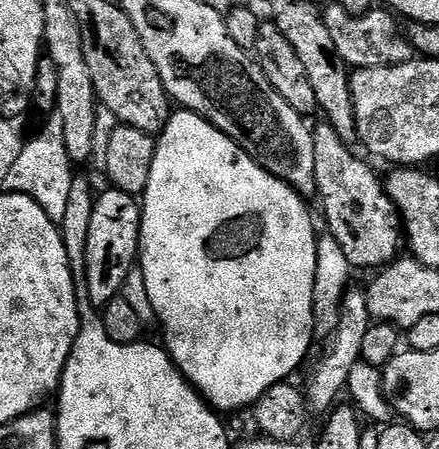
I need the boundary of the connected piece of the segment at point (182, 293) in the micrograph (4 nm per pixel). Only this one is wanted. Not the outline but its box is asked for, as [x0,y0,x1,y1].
[139,108,318,412]

